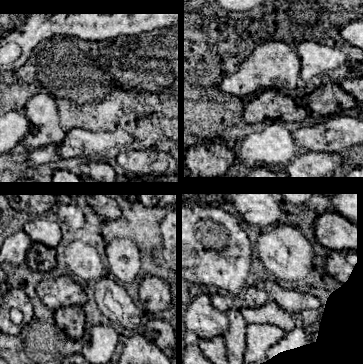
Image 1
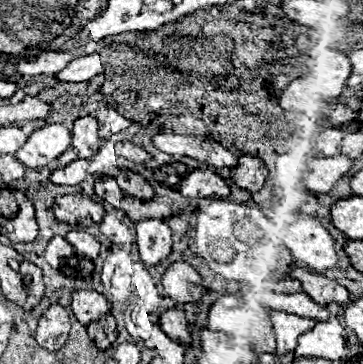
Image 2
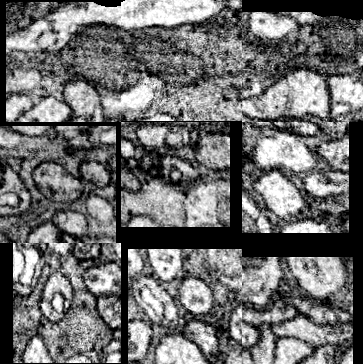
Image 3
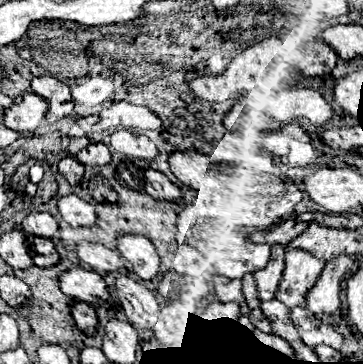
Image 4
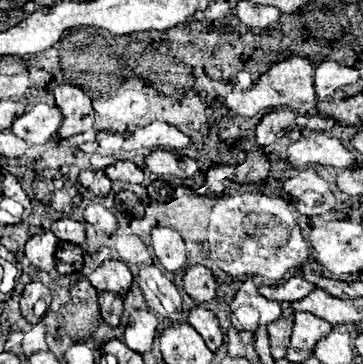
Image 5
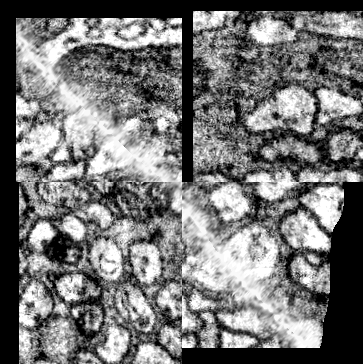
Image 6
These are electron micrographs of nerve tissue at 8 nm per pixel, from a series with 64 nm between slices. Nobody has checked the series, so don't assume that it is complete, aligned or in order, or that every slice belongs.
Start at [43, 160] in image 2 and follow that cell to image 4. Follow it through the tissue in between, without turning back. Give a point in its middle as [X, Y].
[26, 115]

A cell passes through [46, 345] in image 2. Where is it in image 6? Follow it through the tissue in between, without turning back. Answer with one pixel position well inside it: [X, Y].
[36, 306]

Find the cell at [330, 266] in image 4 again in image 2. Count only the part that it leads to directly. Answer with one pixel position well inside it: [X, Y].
[327, 339]

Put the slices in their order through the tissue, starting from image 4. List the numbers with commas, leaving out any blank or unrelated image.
4, 5, 3, 1, 6, 2

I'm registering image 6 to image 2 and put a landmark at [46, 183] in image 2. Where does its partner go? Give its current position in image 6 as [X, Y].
[31, 181]

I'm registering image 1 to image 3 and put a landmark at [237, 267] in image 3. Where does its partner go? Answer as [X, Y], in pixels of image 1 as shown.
[195, 263]

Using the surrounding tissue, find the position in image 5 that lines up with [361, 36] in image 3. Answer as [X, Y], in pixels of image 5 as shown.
[349, 29]

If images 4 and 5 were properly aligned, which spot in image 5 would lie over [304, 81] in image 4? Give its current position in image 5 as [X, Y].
[334, 129]

